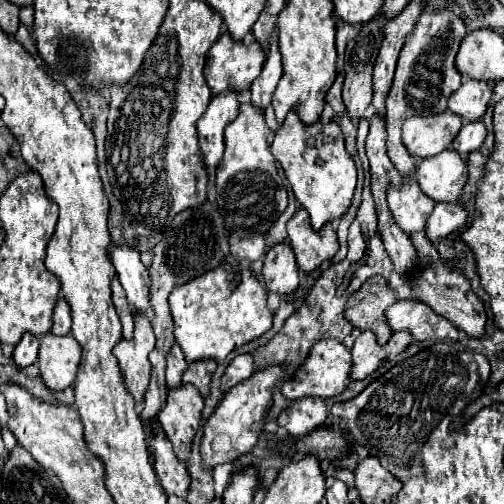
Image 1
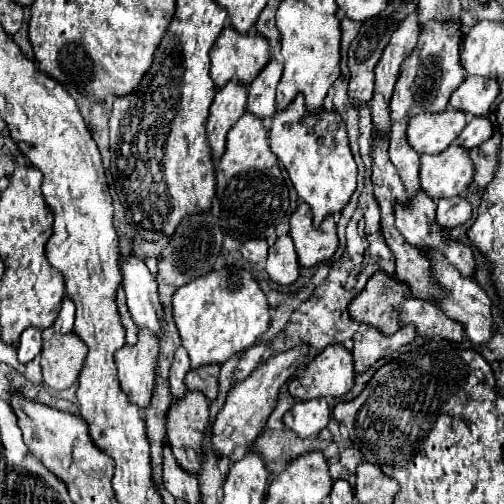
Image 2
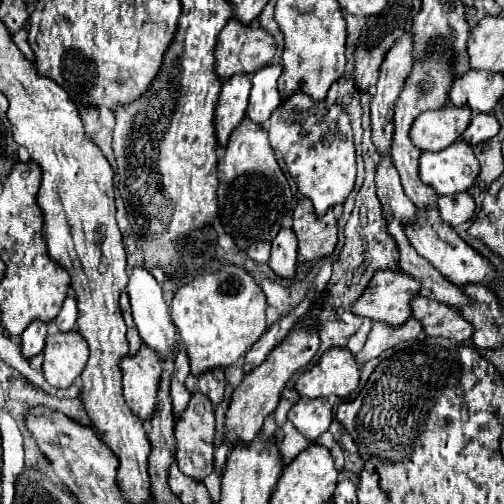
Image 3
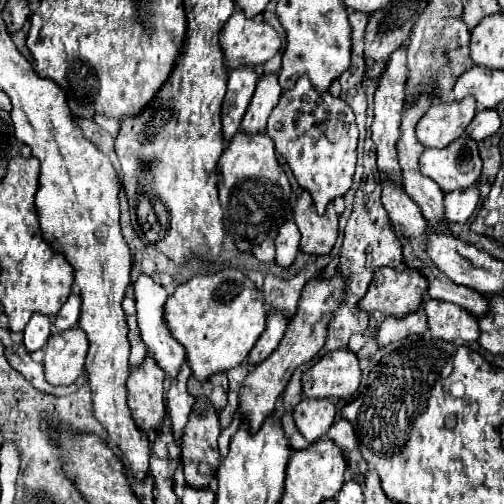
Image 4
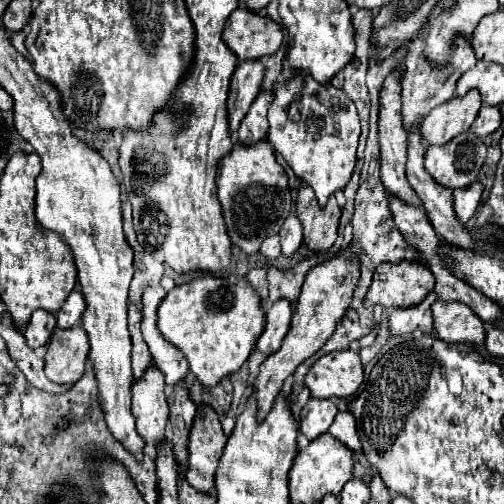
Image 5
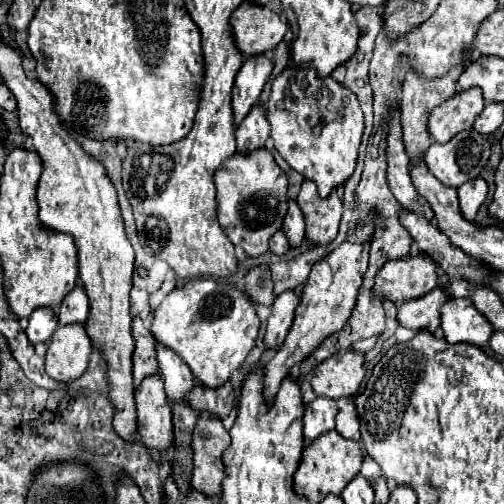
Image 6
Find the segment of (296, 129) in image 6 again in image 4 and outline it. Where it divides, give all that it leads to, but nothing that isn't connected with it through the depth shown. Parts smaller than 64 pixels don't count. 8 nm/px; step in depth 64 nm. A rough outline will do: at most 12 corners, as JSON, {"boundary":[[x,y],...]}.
{"boundary":[[302,76],[266,134],[318,214],[350,190],[358,130]]}

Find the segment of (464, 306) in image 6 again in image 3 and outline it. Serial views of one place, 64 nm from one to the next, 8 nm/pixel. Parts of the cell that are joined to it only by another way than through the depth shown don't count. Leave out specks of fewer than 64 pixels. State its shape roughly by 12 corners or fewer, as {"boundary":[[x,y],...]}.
{"boundary":[[412,298],[412,316],[428,336],[472,338],[470,322],[454,308]]}

